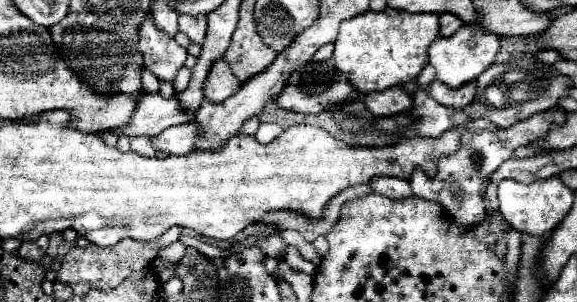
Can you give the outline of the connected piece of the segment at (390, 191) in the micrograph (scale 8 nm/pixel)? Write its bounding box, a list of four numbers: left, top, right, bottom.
[370,177,414,199]

